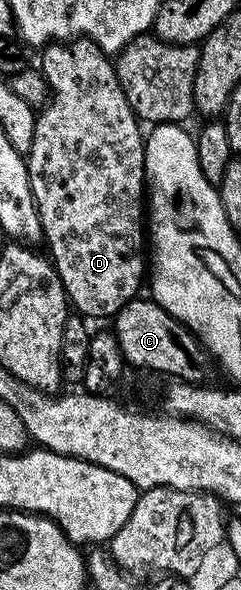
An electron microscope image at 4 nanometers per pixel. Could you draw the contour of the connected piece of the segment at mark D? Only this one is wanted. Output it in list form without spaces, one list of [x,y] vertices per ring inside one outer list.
[[[72,39],[66,43],[51,43],[42,50],[42,53],[41,72],[44,81],[47,82],[49,100],[38,110],[33,131],[33,145],[25,154],[25,160],[29,175],[29,187],[33,191],[33,199],[37,203],[37,211],[43,228],[43,241],[45,246],[47,245],[46,252],[49,254],[49,260],[61,279],[64,291],[67,292],[70,308],[76,314],[87,319],[92,319],[91,317],[111,319],[114,318],[117,311],[121,311],[121,307],[125,307],[125,303],[136,300],[140,296],[139,288],[142,285],[144,288],[145,285],[145,174],[143,171],[145,133],[144,130],[139,130],[141,122],[136,117],[133,107],[121,87],[112,58],[103,52],[96,41]]]

